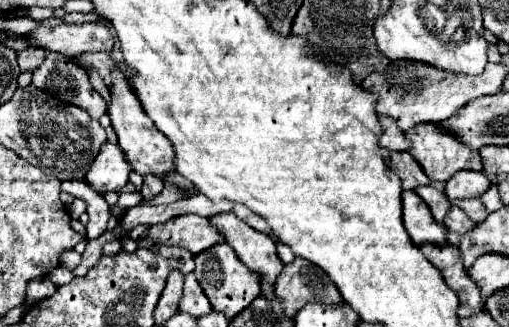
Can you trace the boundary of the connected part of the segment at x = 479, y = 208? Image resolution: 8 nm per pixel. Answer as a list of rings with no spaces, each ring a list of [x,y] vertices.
[[[481,196],[465,198],[465,200],[461,200],[461,202],[455,202],[455,206],[461,206],[461,208],[467,212],[467,216],[469,216],[471,220],[475,220],[475,222],[483,222],[483,220],[489,216],[487,208],[485,208],[483,202],[481,202]]]

